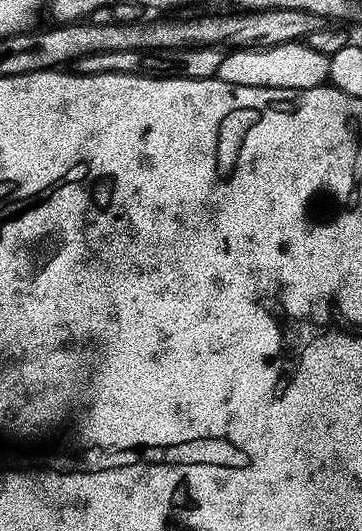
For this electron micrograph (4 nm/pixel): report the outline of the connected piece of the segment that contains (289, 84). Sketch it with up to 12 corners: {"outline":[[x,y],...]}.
{"outline":[[306,41],[230,51],[217,77],[269,89],[327,84]]}

